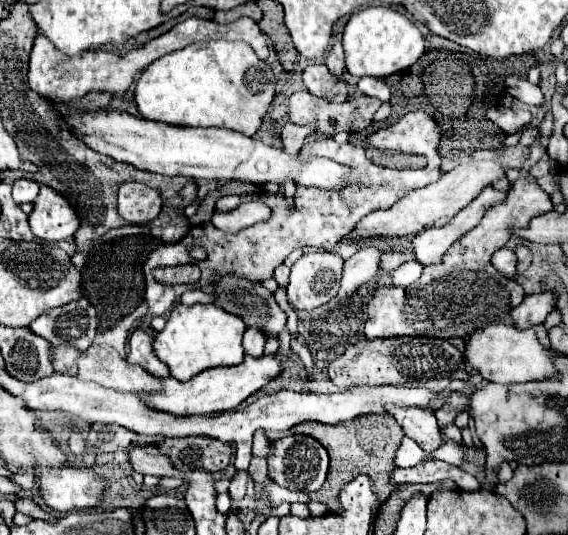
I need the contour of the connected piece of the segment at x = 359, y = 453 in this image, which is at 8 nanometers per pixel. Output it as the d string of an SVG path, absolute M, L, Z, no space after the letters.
M368 414L368 416L356 418L354 422L342 422L336 426L318 424L318 422L302 422L294 428L290 428L290 434L310 434L328 450L328 456L330 456L328 478L326 478L322 490L310 494L310 498L324 502L330 508L330 512L336 512L336 514L342 512L342 506L338 504L338 494L344 488L344 484L352 482L360 474L368 474L372 478L372 482L378 490L380 502L386 502L386 498L390 498L390 494L394 490L398 490L398 486L392 482L390 474L396 470L394 458L396 458L402 438L404 438L404 432L392 416Z

